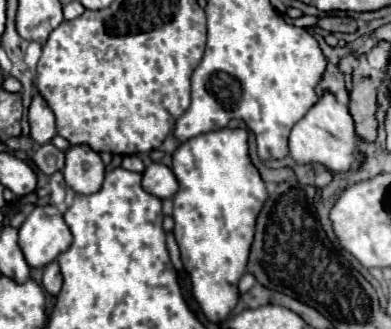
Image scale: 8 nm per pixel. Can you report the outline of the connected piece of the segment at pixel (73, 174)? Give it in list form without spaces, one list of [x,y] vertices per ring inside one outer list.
[[[70,145],[62,175],[76,193],[90,195],[102,187],[104,163],[94,149],[86,145]]]

